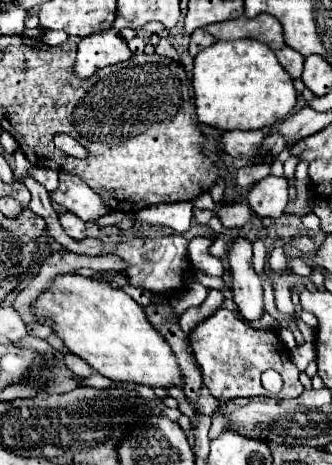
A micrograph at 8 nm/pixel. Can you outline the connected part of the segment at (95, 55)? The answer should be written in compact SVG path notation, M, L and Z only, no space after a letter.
M106 29L106 31L98 31L94 35L80 39L78 55L76 55L76 63L72 71L80 79L88 79L98 69L126 61L130 57L132 53L126 41L120 37L120 33L116 33L114 29Z

